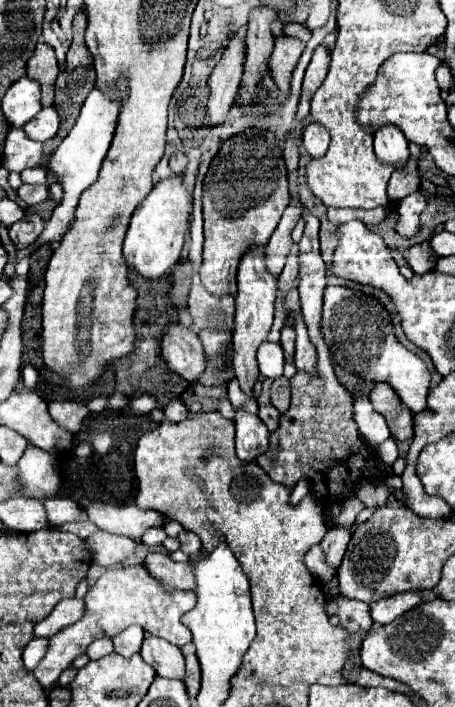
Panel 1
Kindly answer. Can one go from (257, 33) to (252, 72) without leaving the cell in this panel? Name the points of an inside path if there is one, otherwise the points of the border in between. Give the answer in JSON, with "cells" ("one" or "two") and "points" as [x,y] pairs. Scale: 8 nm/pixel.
{"cells":"one","points":[[263,39]]}

